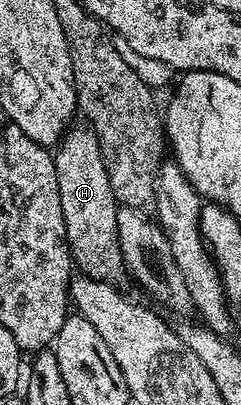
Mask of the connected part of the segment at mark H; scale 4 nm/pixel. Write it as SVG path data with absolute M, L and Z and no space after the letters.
M71 126L53 152L70 258L81 274L114 285L124 274L121 247L117 239L119 204L114 202L112 185L108 181L108 171L100 153L100 141L96 133L89 126L78 126Z

